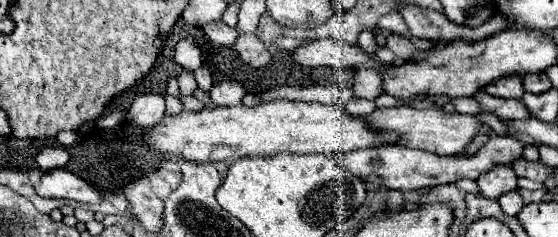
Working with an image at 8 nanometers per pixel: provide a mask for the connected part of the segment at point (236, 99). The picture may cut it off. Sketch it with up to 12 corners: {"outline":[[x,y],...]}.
{"outline":[[226,80],[210,94],[216,106],[242,104],[246,88]]}

